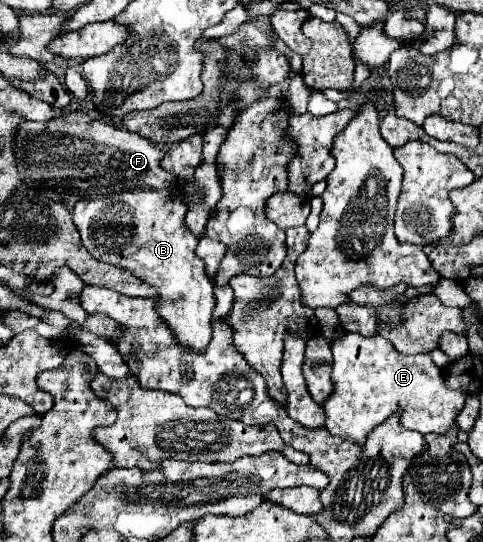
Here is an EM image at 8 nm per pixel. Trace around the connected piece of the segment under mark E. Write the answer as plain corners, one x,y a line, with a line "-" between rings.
345,332
341,338
331,342
331,352
333,352
333,392
327,396
327,400
323,402
325,408
325,428
335,434
335,436
343,436
349,438
351,442
363,444
367,434
383,424
391,414
395,414
397,410
403,412
403,420
401,424
409,430
419,430
421,434
429,434
429,432
445,432
449,430
449,426
455,424
457,414
463,410
465,406
465,398
467,394
463,390
451,390
445,386
443,380
443,370
439,366
433,364
429,354
415,354
415,356
405,356
401,352
395,350
395,346
381,336
361,336
361,334
353,334
353,332

